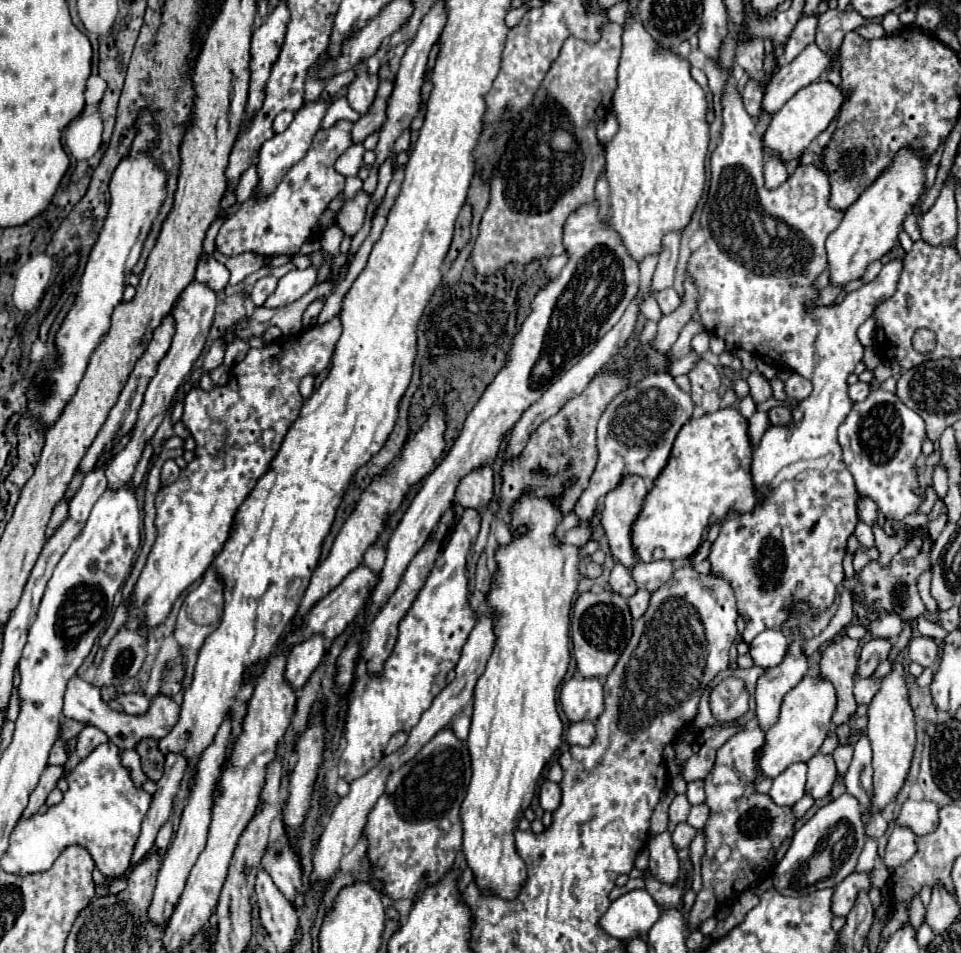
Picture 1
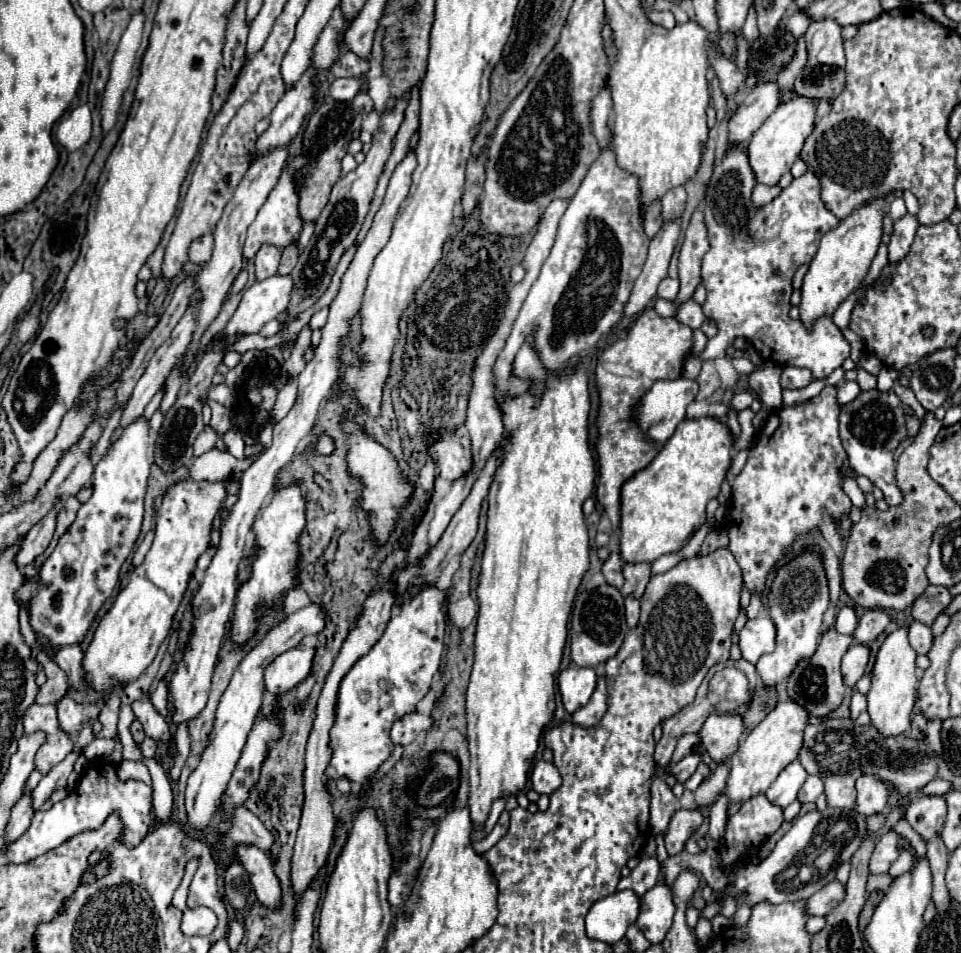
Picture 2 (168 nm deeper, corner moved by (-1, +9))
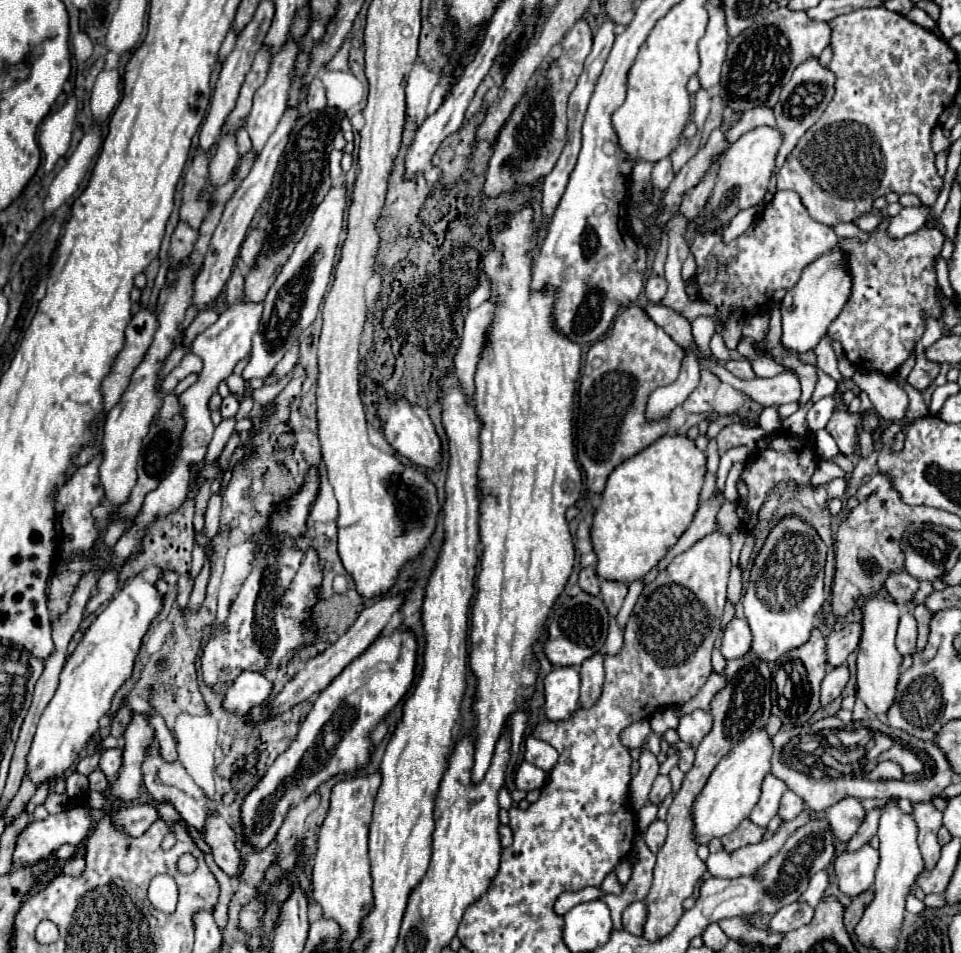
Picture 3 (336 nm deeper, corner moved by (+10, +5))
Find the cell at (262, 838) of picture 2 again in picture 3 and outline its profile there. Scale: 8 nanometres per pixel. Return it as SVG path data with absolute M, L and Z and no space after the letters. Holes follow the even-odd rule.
M153 742L147 746L145 750L145 760L141 764L143 768L143 780L145 780L145 788L151 792L151 796L155 798L155 802L161 802L161 800L169 800L173 802L173 806L177 808L177 812L181 814L181 818L197 828L199 832L205 832L205 824L207 824L207 818L209 814L213 812L213 802L207 798L207 794L193 782L193 778L189 778L187 770L181 766L179 760L175 762L167 762L161 752L159 752L159 744Z

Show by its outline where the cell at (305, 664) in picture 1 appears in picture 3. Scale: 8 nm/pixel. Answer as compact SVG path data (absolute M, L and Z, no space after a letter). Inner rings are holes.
M245 670L225 690L223 708L229 712L235 712L235 714L245 714L253 706L259 706L265 700L269 700L271 690L273 690L273 684L267 680L267 676L263 672Z

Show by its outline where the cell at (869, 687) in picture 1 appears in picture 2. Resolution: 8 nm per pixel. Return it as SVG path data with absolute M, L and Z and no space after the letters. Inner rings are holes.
M854 690L852 694L852 704L850 704L850 718L858 718L860 712L866 710L866 696L862 696L858 690Z

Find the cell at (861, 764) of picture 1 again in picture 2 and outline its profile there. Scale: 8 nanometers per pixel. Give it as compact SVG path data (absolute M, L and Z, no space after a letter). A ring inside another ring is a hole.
M862 776L856 782L856 790L858 790L858 796L856 796L854 810L860 816L868 818L868 816L884 810L886 802L888 802L888 788L884 782L876 780L874 776Z

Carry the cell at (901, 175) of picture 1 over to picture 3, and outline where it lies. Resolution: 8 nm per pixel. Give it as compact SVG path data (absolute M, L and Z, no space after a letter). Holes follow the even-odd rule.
M833 248L827 254L819 256L815 262L807 264L803 268L799 282L791 290L787 290L781 302L781 316L783 316L781 344L797 352L813 350L821 340L821 336L827 332L833 318L837 318L837 314L849 300L851 286L853 280L847 264L847 254L841 248Z

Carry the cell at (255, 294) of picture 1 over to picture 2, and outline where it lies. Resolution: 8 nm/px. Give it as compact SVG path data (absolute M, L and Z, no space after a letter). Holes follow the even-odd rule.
M264 244L258 254L254 256L254 264L256 264L256 278L264 280L276 274L278 270L278 262L280 262L280 254L282 250L272 246L272 244Z

